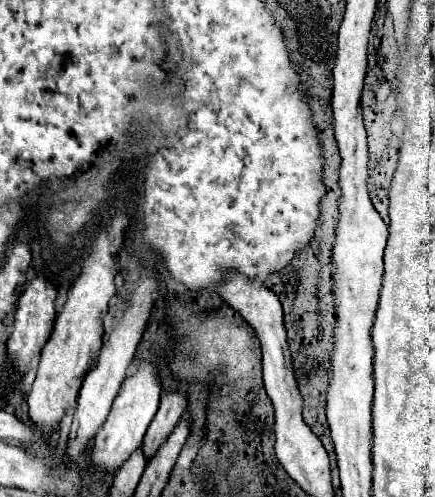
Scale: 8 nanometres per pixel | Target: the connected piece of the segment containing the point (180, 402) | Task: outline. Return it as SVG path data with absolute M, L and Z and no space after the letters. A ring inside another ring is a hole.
M167 390L161 396L159 412L155 414L155 418L149 424L149 430L143 438L143 448L145 448L145 452L149 452L149 458L153 458L157 448L165 442L165 438L175 428L175 424L183 418L185 410L187 410L187 392L185 390Z

